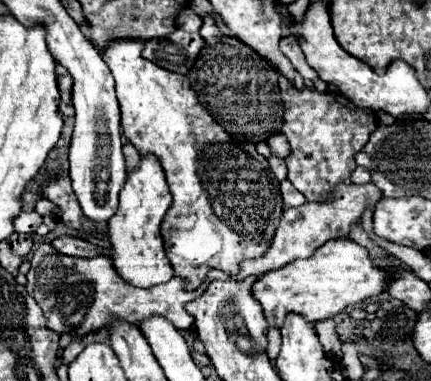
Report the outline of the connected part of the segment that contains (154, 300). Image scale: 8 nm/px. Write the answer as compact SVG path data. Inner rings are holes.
M40 244L34 250L30 264L36 280L28 280L26 290L46 314L46 328L58 334L70 332L72 338L82 338L90 332L98 332L100 328L108 328L110 322L116 320L138 326L150 316L164 316L178 330L188 330L192 326L192 316L184 310L184 304L198 298L206 288L202 284L198 290L188 292L184 290L182 278L172 278L170 282L152 288L136 288L118 276L108 256L90 260L66 258L64 254L58 254L50 244Z

